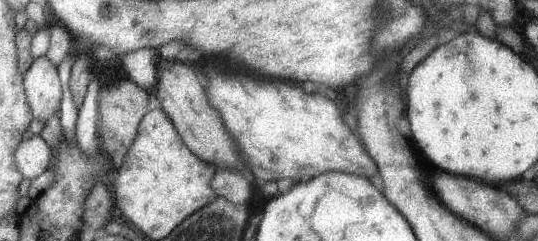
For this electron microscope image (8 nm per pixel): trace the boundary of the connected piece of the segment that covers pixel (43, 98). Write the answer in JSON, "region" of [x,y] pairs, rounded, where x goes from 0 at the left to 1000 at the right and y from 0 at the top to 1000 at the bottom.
{"region":[[[86,232],[67,241],[45,307],[46,386],[61,448],[63,481],[87,510],[112,452],[115,344],[104,266]]]}

